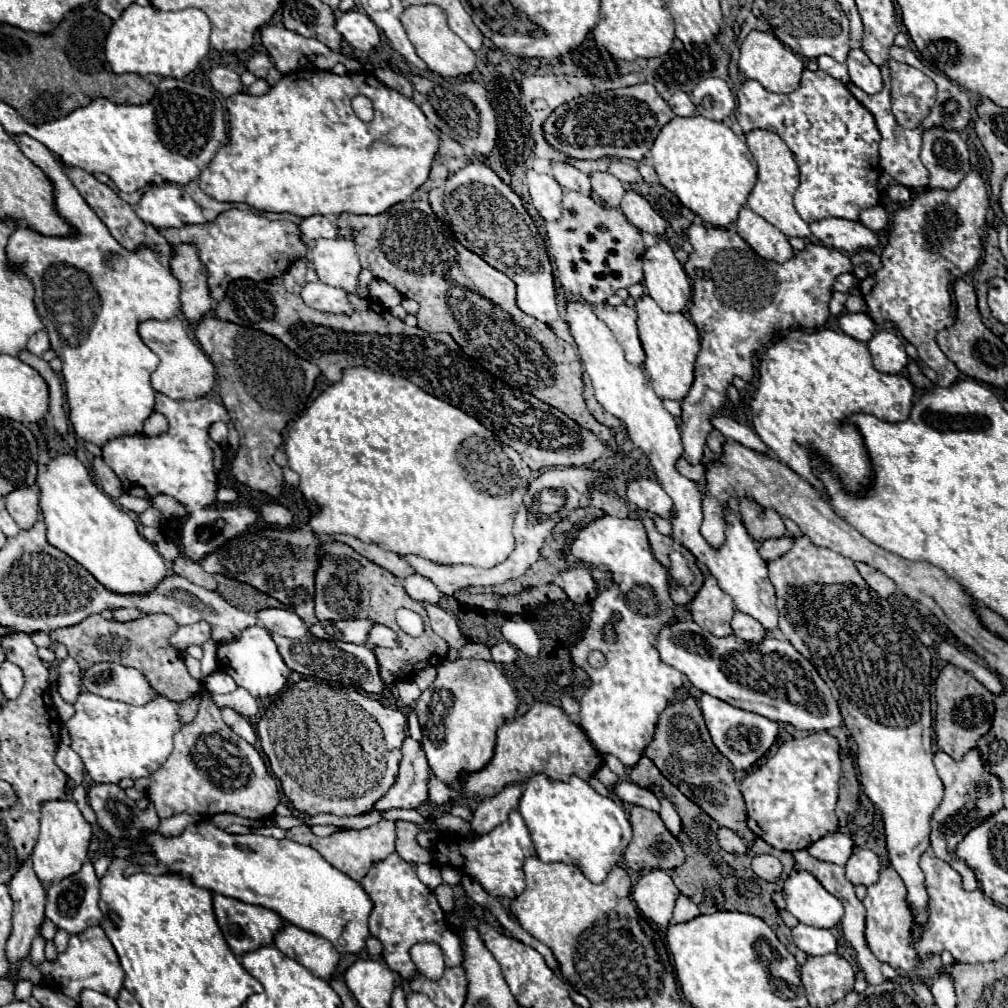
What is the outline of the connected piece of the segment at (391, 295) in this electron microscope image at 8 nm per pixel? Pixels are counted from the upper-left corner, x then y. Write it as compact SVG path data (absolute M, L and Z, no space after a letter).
M373 278L373 282L369 284L369 298L373 302L379 302L385 308L393 308L393 306L401 304L401 300L403 300L403 296L391 284L387 284L385 280L379 280L379 278Z

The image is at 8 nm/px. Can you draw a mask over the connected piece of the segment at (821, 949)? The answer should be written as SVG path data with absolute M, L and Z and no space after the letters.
M797 924L791 930L791 934L793 934L793 942L803 952L807 952L809 956L837 952L837 938L829 930L813 928L813 926L807 926L807 924Z

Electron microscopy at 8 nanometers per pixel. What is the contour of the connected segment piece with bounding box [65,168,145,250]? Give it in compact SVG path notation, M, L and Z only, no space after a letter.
M65 168L65 172L75 188L81 192L85 202L107 224L117 242L121 242L129 250L135 250L145 242L145 224L137 218L135 210L119 198L117 192L101 184L93 174L87 174L85 170Z

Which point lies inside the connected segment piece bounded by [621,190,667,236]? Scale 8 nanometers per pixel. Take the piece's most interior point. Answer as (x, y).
(638, 211)

